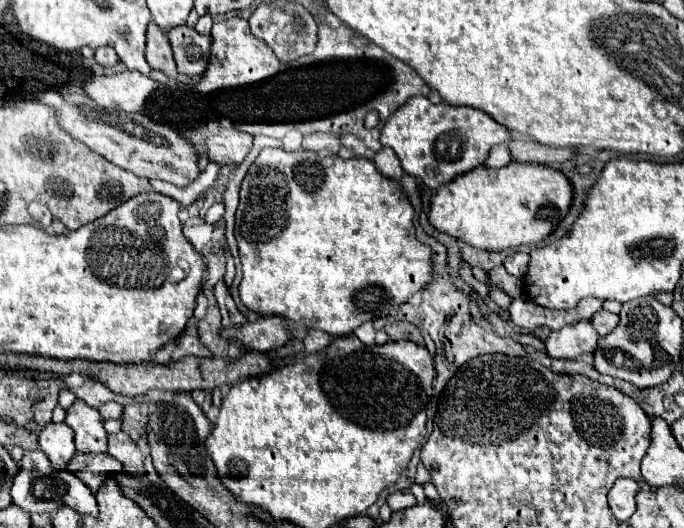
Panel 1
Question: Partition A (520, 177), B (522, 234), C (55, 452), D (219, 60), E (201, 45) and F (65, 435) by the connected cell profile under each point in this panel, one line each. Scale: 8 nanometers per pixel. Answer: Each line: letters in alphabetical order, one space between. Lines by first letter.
A B
C F
D
E

